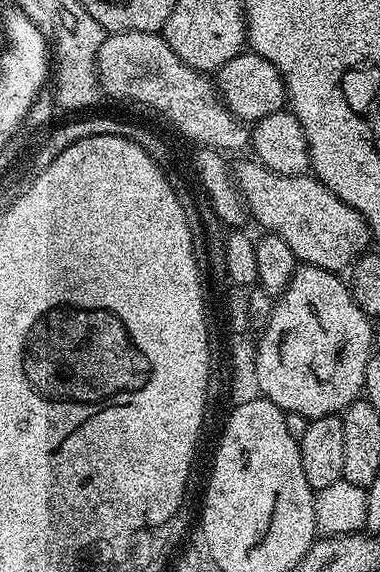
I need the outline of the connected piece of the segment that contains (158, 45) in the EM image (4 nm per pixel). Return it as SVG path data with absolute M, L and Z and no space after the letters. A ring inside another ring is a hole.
M114 31L105 34L96 54L96 76L100 78L101 92L109 100L129 99L132 103L141 103L142 106L157 111L178 134L193 139L193 144L214 147L221 153L240 151L243 147L245 150L249 146L249 128L241 125L236 116L228 112L227 105L216 90L215 82L207 74L195 71L190 65L183 63L178 53L170 49L163 34L150 31Z

